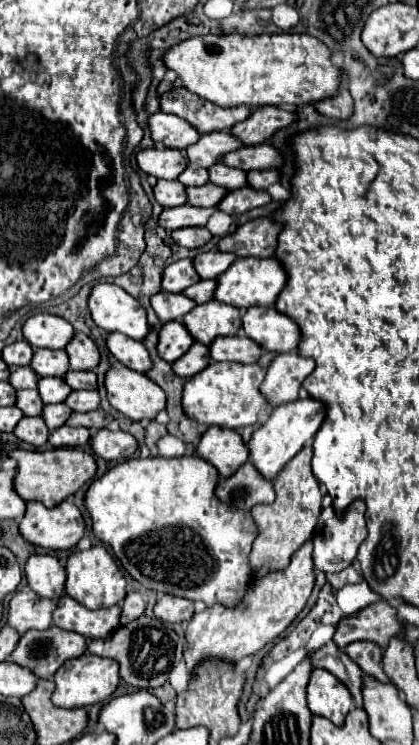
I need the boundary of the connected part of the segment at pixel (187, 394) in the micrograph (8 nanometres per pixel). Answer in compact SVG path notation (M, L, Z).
M211 362L207 368L197 372L185 382L181 406L183 412L201 424L219 428L241 428L257 422L257 414L267 406L259 392L265 378L265 370L257 364L235 364L235 362Z

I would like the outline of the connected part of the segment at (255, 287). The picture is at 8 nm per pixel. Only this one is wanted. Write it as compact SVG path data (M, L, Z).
M237 258L223 274L217 276L215 300L231 304L235 308L273 306L279 292L285 286L285 270L275 258Z

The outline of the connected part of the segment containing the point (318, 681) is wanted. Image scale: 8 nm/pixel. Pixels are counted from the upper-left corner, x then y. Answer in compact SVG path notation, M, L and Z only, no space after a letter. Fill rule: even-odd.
M323 668L311 672L311 680L307 686L307 704L313 714L325 716L333 724L341 726L347 712L351 710L351 702L353 696L349 688L337 676L331 676L331 672Z

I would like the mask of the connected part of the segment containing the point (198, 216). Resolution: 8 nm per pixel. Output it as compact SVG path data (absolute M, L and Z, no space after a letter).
M189 204L177 206L177 208L165 208L157 224L165 230L177 230L177 228L187 228L187 226L205 226L209 216L217 212L217 208L195 208Z

